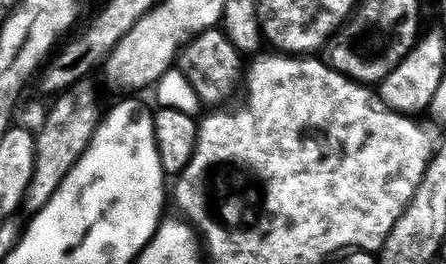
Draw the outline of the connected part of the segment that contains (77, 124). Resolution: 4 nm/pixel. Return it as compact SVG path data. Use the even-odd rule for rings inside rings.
M69 89L62 92L54 101L55 105L50 109L43 127L38 129L35 135L35 167L31 182L39 185L43 181L43 189L39 189L39 201L35 205L28 205L23 208L22 212L29 217L36 215L44 205L46 205L54 192L57 190L70 169L74 167L79 156L84 152L95 130L103 117L102 110L99 111L99 95L95 91L79 91L80 89Z

